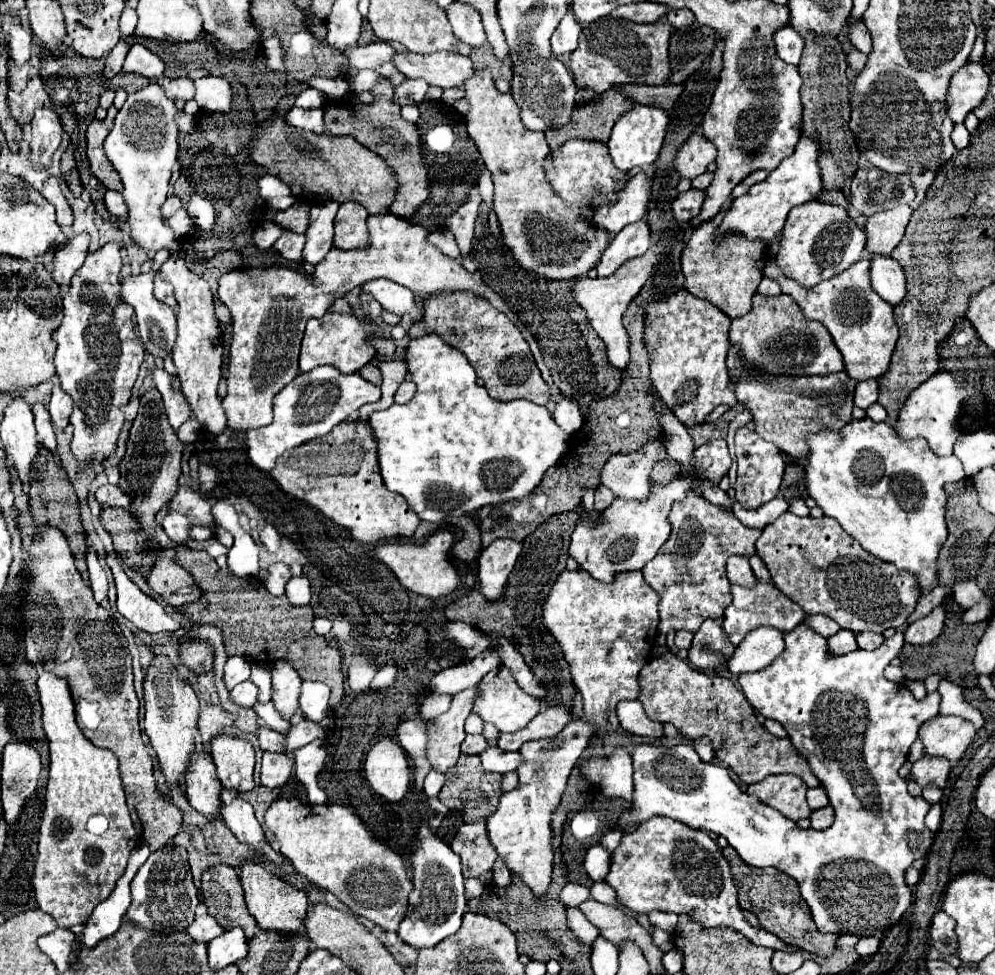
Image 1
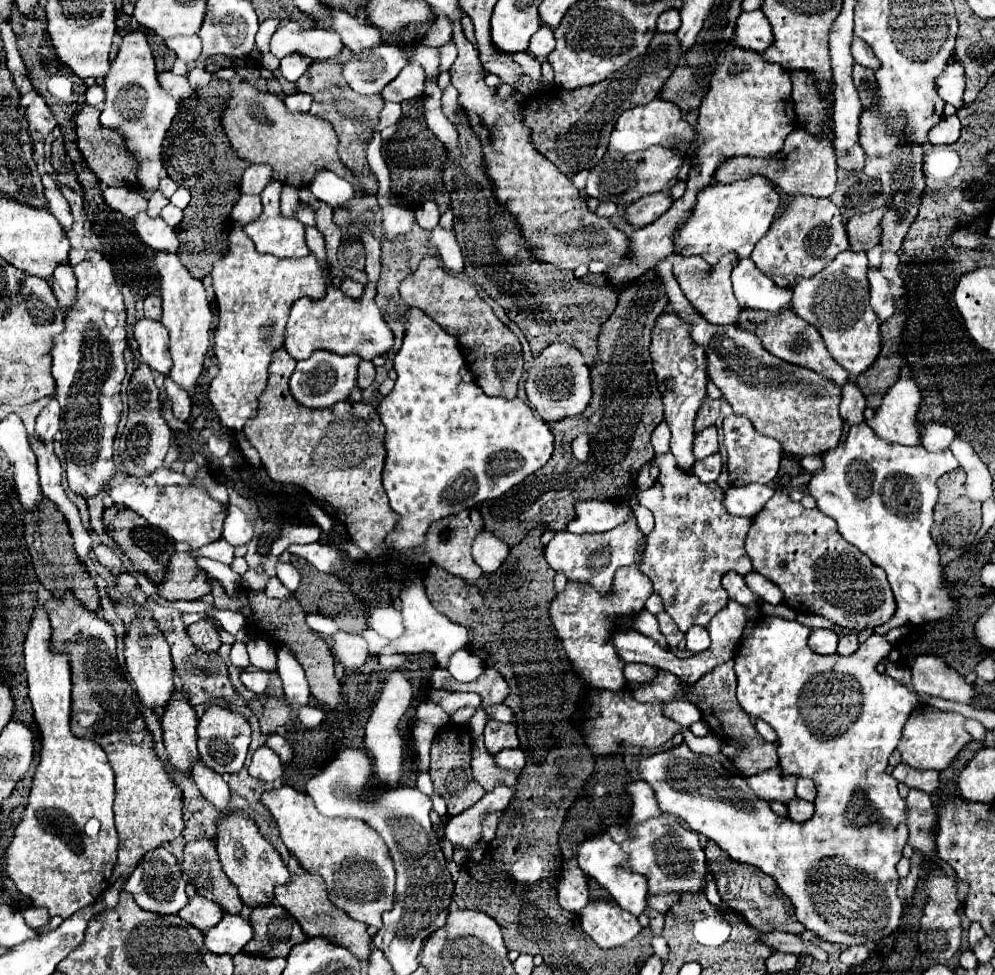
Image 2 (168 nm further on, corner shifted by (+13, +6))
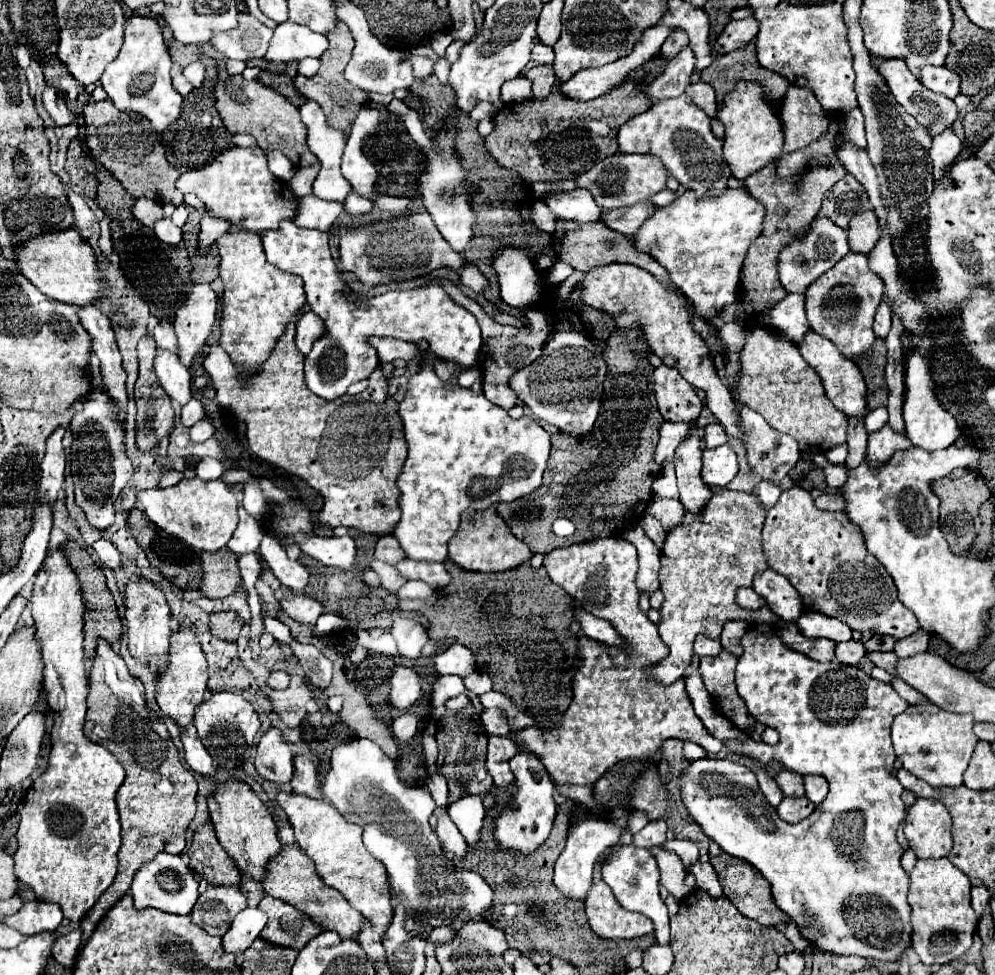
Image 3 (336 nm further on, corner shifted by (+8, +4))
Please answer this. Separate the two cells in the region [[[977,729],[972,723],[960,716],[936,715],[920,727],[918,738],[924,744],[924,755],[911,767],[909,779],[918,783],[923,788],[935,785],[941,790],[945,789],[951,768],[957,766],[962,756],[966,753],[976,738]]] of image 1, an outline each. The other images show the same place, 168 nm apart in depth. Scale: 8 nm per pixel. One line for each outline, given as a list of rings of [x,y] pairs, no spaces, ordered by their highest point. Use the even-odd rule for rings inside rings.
[[[936,715],[920,727],[918,738],[924,744],[924,754],[948,759],[957,766],[976,738],[977,729],[960,716]]]
[[[924,754],[911,767],[909,779],[918,783],[923,788],[927,785],[935,785],[941,790],[945,789],[949,774],[951,774],[951,764],[943,757],[929,757]]]

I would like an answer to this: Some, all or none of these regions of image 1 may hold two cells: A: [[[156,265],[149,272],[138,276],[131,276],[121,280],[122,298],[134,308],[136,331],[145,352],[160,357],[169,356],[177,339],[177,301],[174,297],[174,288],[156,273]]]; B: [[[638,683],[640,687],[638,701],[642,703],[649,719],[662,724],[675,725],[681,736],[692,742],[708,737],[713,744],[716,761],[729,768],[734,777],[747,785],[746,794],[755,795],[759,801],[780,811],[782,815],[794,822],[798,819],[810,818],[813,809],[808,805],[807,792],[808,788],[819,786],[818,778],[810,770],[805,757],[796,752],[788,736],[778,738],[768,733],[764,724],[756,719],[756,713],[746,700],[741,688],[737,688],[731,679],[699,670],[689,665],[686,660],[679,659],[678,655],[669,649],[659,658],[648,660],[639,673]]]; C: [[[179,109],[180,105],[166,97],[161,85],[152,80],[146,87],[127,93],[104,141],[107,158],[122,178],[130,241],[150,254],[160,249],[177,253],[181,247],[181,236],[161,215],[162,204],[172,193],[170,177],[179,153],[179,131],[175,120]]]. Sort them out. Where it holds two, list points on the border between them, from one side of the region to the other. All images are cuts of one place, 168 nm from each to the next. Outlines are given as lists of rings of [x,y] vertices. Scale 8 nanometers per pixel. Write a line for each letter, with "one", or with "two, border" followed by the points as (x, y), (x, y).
A: two, border (158, 273), (153, 279), (153, 294), (159, 302), (164, 302), (175, 309)
B: two, border (747, 785), (761, 780), (770, 774), (790, 773), (799, 776), (809, 787)
C: one

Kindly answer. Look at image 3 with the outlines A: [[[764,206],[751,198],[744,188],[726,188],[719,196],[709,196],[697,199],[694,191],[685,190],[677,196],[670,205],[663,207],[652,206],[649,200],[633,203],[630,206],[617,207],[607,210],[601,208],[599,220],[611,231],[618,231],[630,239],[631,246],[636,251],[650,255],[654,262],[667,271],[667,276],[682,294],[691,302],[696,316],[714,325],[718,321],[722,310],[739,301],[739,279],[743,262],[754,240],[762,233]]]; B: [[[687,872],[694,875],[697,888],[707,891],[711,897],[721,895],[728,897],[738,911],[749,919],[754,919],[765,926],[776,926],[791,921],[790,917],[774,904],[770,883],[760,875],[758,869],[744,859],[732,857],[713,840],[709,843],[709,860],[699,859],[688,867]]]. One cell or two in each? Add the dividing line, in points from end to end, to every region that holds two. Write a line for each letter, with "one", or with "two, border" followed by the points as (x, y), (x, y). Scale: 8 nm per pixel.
A: two, border (655, 206), (638, 228), (628, 237)
B: two, border (708, 860), (715, 871), (723, 894)

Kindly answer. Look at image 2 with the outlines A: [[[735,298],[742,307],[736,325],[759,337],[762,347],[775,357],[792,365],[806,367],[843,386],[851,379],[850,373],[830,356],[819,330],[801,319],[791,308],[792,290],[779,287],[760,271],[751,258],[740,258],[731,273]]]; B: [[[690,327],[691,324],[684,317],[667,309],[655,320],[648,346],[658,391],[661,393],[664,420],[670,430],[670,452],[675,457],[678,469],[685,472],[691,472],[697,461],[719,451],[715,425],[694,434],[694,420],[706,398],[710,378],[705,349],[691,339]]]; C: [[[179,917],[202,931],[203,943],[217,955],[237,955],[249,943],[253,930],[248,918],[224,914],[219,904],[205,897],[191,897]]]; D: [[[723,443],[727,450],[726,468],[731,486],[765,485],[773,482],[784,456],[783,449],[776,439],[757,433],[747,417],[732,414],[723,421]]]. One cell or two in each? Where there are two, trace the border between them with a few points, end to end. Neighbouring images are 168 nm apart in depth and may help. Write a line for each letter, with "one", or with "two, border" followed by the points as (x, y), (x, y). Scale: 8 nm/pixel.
A: two, border (742, 308), (761, 308), (769, 311), (786, 307), (790, 308)
B: two, border (696, 434), (693, 437), (691, 449), (695, 462)
C: two, border (224, 914), (215, 924), (202, 932)
D: one

